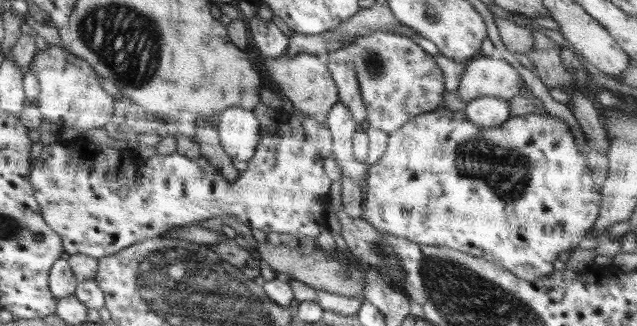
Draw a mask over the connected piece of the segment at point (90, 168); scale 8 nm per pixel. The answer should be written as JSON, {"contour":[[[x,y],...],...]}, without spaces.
{"contour":[[[281,123],[280,127],[281,129],[279,129],[277,137],[275,137],[275,135],[262,135],[262,139],[259,140],[257,149],[255,150],[256,154],[248,161],[247,169],[241,172],[240,176],[233,183],[229,183],[203,156],[197,160],[193,160],[184,155],[179,155],[175,151],[171,155],[154,155],[137,159],[137,157],[129,155],[125,150],[117,149],[117,147],[110,147],[109,145],[95,145],[95,143],[89,142],[85,138],[73,140],[70,144],[56,143],[43,146],[41,155],[34,161],[31,183],[35,183],[38,204],[47,225],[53,231],[56,231],[57,235],[60,235],[63,249],[65,252],[69,253],[69,255],[81,253],[92,258],[101,259],[110,255],[115,255],[118,251],[134,243],[139,243],[144,239],[165,235],[168,229],[172,229],[172,227],[183,225],[197,226],[199,221],[205,221],[220,215],[234,215],[252,230],[261,230],[266,234],[269,232],[275,234],[291,234],[299,240],[301,238],[313,238],[316,243],[316,239],[319,233],[321,233],[321,230],[328,230],[328,225],[325,223],[324,203],[328,200],[327,197],[332,181],[327,174],[325,174],[325,170],[323,170],[324,158],[319,155],[318,149],[315,147],[313,141],[305,136],[304,130],[302,128],[291,129],[290,126],[285,123]]]}

